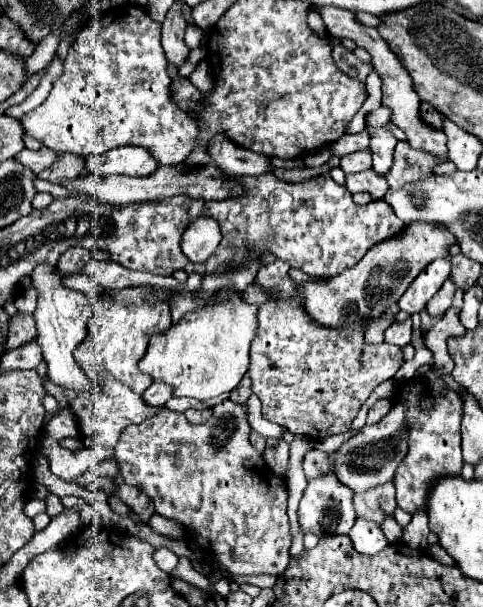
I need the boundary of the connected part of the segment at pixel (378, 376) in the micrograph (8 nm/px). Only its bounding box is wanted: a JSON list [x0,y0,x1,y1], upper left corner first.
[248,260,404,440]

